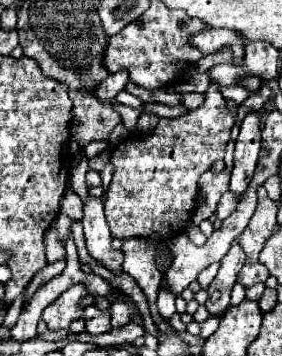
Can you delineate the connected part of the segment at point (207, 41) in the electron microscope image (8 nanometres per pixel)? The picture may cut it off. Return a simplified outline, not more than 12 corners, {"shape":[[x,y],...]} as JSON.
{"shape":[[209,28],[191,38],[203,56],[229,48],[243,64],[243,36]]}

